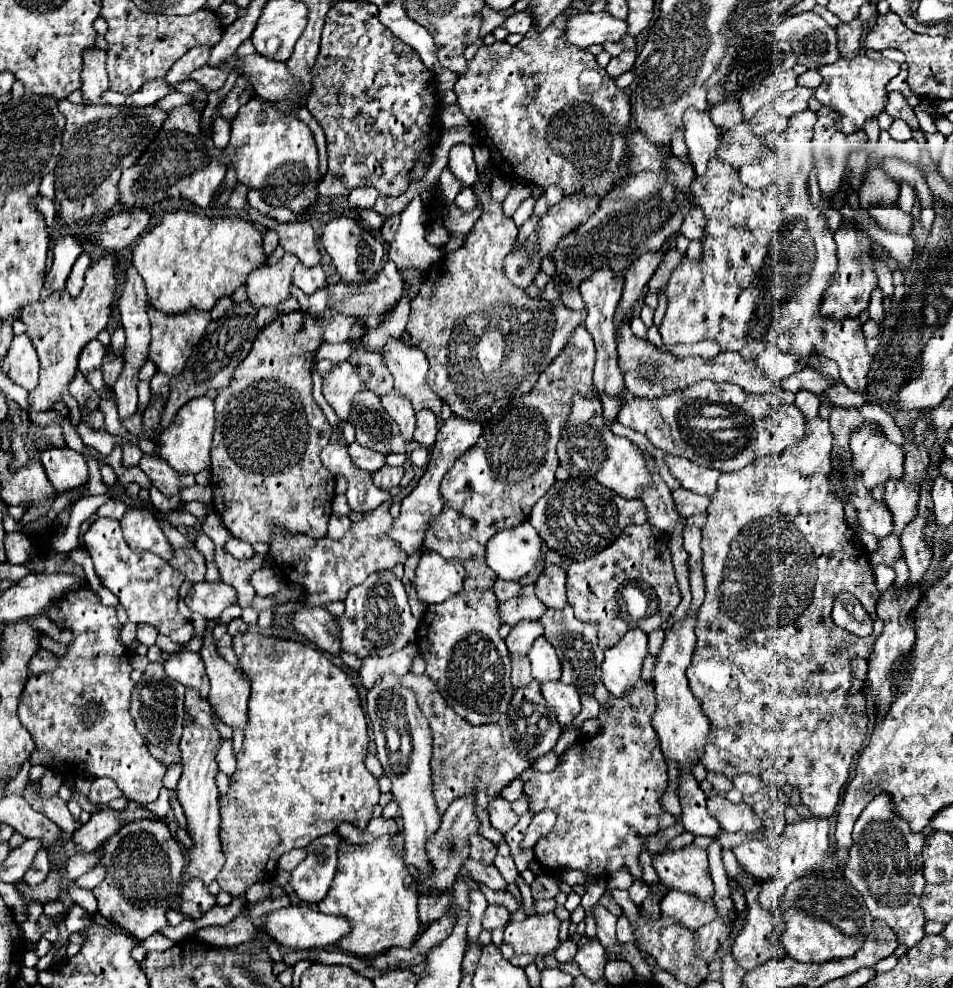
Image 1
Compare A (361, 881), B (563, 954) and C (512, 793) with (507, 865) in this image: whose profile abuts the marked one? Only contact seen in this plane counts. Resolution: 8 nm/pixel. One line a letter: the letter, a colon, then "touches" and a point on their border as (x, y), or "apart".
A: apart
B: apart
C: apart

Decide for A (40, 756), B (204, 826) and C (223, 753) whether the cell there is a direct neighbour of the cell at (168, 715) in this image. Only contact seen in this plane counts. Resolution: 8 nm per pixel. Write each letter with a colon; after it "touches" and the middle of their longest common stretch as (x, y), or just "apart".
A: touches (140, 733)
B: touches (182, 725)
C: apart

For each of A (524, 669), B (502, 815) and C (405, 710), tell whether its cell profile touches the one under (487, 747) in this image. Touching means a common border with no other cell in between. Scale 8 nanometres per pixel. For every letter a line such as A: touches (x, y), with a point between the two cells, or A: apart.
A: touches (525, 685)
B: touches (488, 816)
C: touches (431, 742)

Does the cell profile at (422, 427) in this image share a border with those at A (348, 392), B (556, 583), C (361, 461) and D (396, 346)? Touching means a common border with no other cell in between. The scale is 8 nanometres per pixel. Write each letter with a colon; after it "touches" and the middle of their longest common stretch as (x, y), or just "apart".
A: apart
B: apart
C: apart
D: touches (429, 410)

